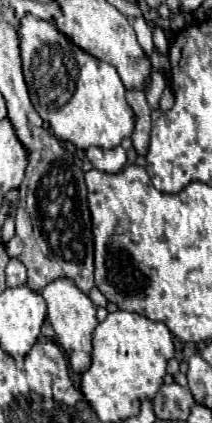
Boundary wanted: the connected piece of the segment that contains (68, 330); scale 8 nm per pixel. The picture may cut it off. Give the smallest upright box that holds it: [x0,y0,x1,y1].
[41,280,99,374]

